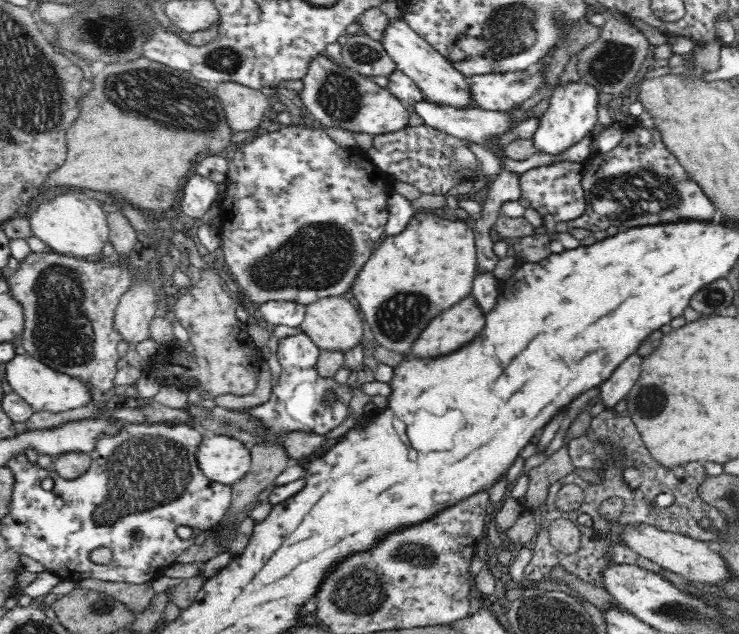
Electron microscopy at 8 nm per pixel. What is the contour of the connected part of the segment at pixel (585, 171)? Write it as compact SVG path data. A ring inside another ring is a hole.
M640 125L634 128L624 128L620 144L608 152L591 152L584 160L581 168L582 188L586 199L586 210L582 216L568 221L570 228L584 228L584 230L606 230L610 226L630 228L630 226L644 226L644 224L660 224L660 222L674 222L682 218L692 218L700 221L722 220L718 208L710 202L710 198L702 192L696 181L686 175L673 154L662 142L661 132L657 128L646 129Z

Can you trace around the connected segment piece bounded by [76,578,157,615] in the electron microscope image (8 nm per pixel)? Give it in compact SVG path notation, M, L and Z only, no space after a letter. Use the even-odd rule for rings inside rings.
M96 578L78 580L77 588L86 588L113 597L117 601L123 602L134 614L140 614L146 610L156 592L149 583L131 584L124 582L107 582Z

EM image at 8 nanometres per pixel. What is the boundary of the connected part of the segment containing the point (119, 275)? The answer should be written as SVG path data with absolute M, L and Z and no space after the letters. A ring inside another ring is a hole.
M30 252L24 260L19 262L19 266L14 274L6 278L11 295L20 303L20 306L22 306L24 310L24 332L22 332L21 346L24 348L26 354L30 355L32 358L37 358L40 362L43 362L45 366L48 366L54 371L69 375L70 377L75 377L82 381L82 383L90 385L95 396L108 392L108 390L114 387L114 380L118 373L117 364L118 360L120 360L120 356L118 355L118 344L123 341L121 335L114 329L115 311L117 310L121 296L130 288L132 278L134 278L134 274L130 272L128 266L115 259L111 259L111 263L108 263L108 261L98 258L87 258L86 260L82 260L74 257L67 257L56 252Z

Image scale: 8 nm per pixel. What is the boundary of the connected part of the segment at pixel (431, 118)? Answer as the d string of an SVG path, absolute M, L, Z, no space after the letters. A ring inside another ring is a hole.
M421 101L413 105L418 113L424 119L425 124L455 136L462 140L481 144L488 150L491 150L498 158L504 160L507 158L505 148L500 143L494 143L493 139L512 128L516 128L516 120L510 112L506 111L491 111L482 109L458 109L445 105L436 105L431 101Z

